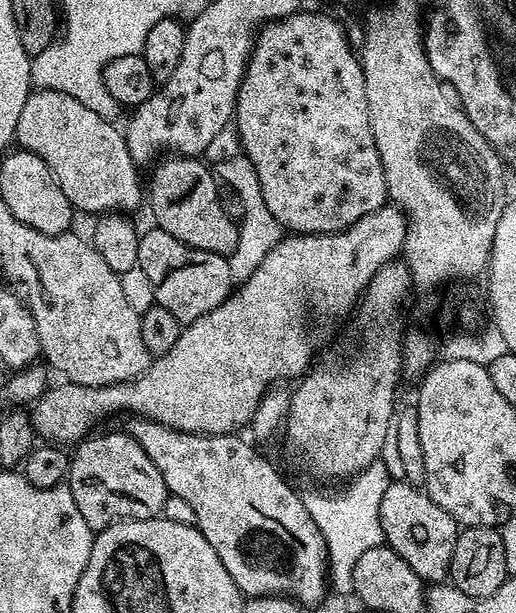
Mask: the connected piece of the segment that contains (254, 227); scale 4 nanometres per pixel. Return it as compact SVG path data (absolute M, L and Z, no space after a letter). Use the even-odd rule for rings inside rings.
M244 154L230 156L229 159L218 160L214 163L213 174L220 183L239 194L243 199L244 213L238 223L239 232L237 246L228 256L230 262L230 274L234 283L242 284L253 276L253 273L261 262L265 260L265 255L284 237L282 224L277 222L277 218L269 211L269 206L265 203L265 196L261 191L260 179L257 172L253 170L252 163Z

